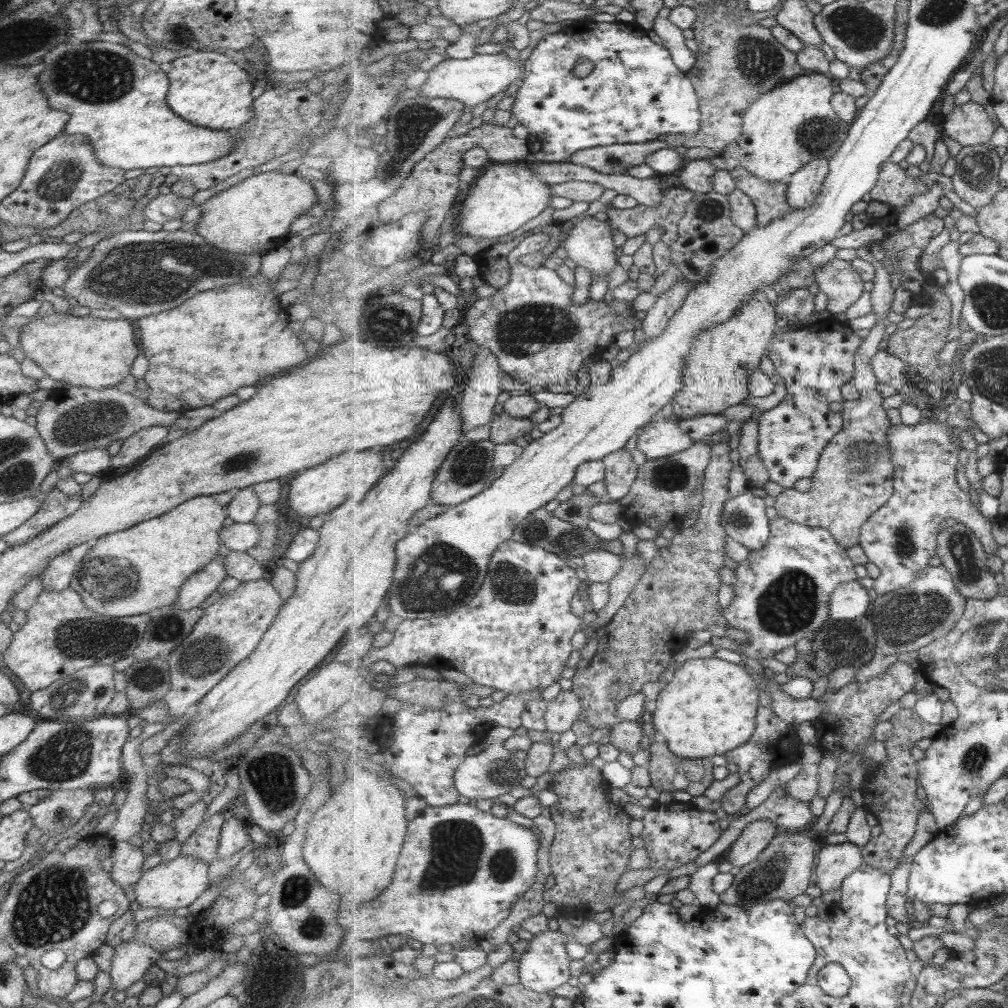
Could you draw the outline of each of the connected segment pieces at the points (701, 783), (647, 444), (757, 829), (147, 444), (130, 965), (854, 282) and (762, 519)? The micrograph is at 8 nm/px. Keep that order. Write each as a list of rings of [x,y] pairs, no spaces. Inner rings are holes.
[[[667,740],[652,744],[650,750],[653,753],[650,768],[653,786],[660,793],[685,790],[694,796],[704,796],[716,782],[715,766],[711,759],[677,756]]]
[[[659,417],[645,426],[637,448],[653,461],[688,450],[695,441],[674,418]]]
[[[768,820],[750,824],[732,850],[727,852],[729,862],[737,870],[748,868],[766,848],[772,845],[778,837],[778,832],[780,826]]]
[[[156,424],[148,428],[141,428],[132,436],[124,439],[120,450],[112,457],[112,468],[130,466],[146,458],[157,447],[166,441],[169,434],[169,427]]]
[[[124,942],[115,948],[110,977],[114,991],[122,992],[141,980],[162,953],[142,942]]]
[[[840,258],[817,268],[817,283],[829,297],[828,310],[833,316],[848,312],[862,298],[866,282],[851,262]]]
[[[747,490],[732,497],[725,505],[722,521],[729,536],[736,538],[752,550],[760,549],[772,538],[772,519],[768,516],[768,504],[764,498]]]

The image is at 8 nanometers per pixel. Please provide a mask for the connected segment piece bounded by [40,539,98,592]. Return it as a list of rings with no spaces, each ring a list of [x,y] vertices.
[[[98,539],[78,544],[52,559],[40,578],[42,588],[58,592],[68,588],[70,579],[76,575],[80,565],[84,562],[83,558],[96,542]]]

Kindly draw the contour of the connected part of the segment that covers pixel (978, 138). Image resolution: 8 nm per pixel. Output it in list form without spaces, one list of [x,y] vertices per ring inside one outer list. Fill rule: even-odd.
[[[970,100],[965,105],[958,105],[953,112],[944,118],[943,127],[944,133],[951,136],[964,147],[973,147],[978,145],[989,145],[992,136],[998,130],[999,121],[993,114],[993,111],[988,109],[988,106],[978,104]]]

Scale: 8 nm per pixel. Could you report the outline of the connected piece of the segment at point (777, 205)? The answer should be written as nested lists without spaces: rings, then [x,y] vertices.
[[[736,168],[731,171],[737,186],[744,190],[757,204],[759,211],[759,227],[765,228],[778,218],[793,212],[789,200],[790,182],[780,180],[778,183],[760,178],[747,168]]]

